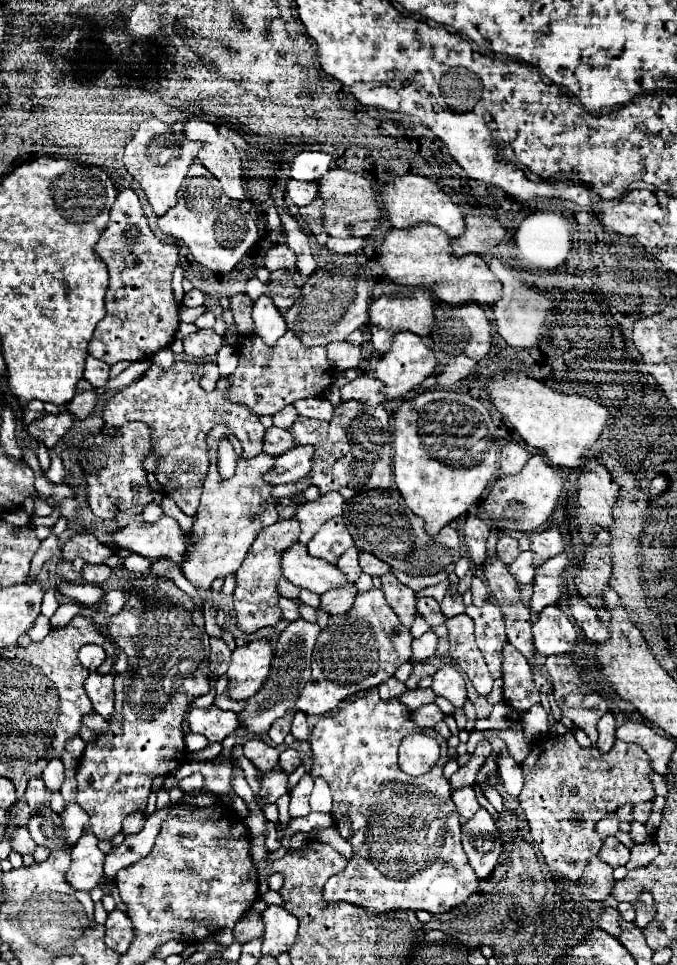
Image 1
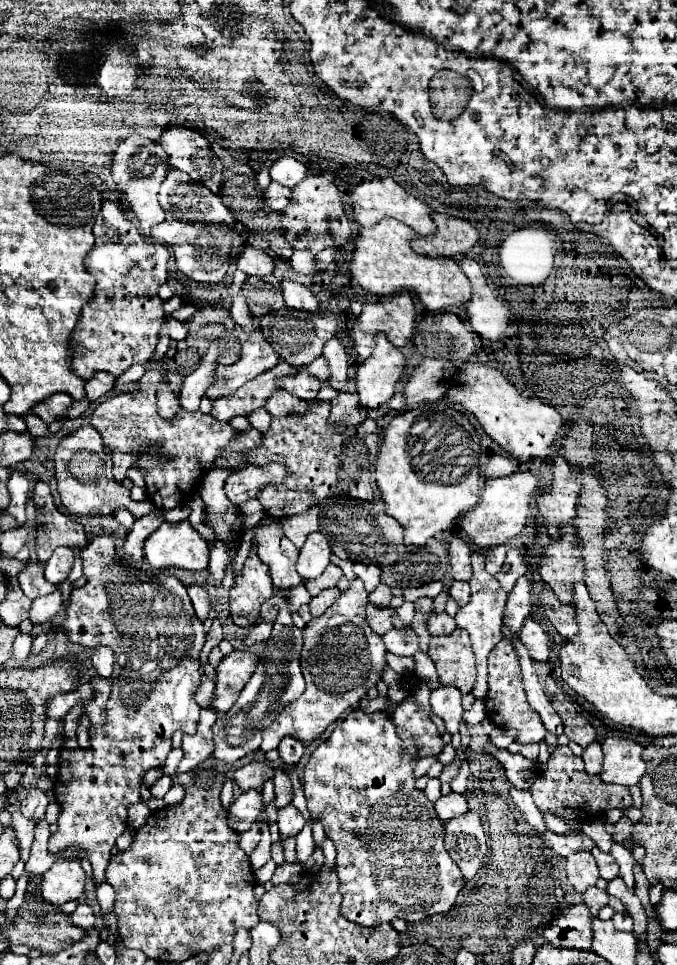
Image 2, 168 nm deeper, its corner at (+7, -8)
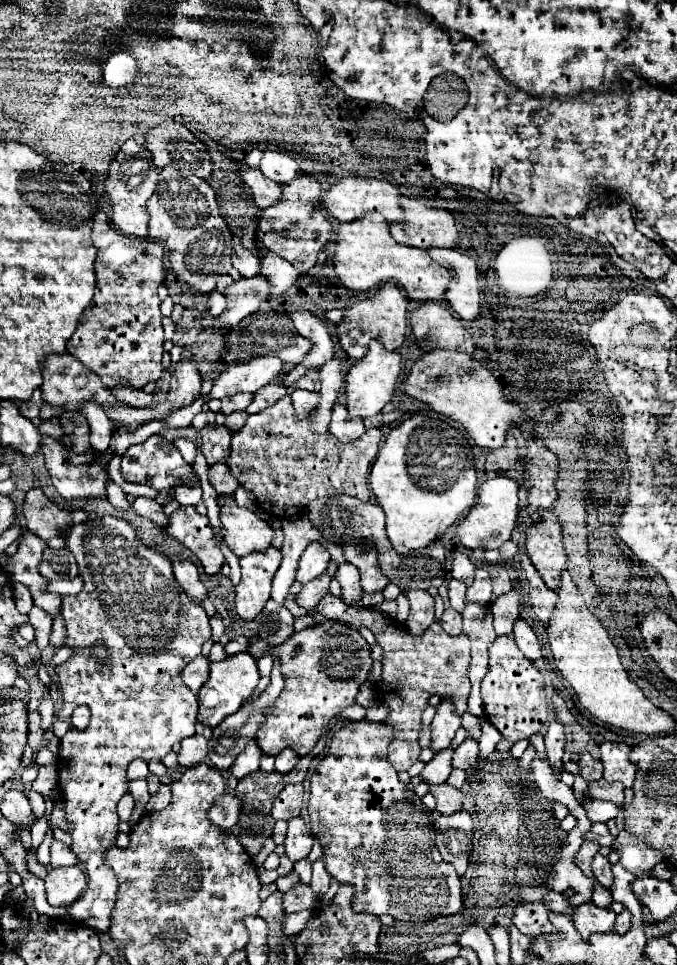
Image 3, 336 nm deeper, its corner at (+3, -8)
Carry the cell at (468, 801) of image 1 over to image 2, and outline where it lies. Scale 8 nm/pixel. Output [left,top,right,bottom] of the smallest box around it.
[434,792,468,822]

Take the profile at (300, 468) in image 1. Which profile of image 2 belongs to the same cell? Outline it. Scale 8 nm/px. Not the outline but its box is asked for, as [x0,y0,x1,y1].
[224,464,284,504]

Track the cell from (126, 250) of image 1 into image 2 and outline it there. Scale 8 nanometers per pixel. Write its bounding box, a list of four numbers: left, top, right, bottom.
[68,202,168,380]

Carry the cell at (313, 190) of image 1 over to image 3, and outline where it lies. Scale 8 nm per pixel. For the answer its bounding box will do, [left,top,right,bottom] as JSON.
[240,164,280,208]

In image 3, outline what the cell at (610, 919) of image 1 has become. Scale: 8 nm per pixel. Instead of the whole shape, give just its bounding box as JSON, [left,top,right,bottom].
[514,902,552,938]

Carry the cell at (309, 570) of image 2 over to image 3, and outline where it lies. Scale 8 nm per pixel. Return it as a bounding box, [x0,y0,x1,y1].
[296,542,330,584]

